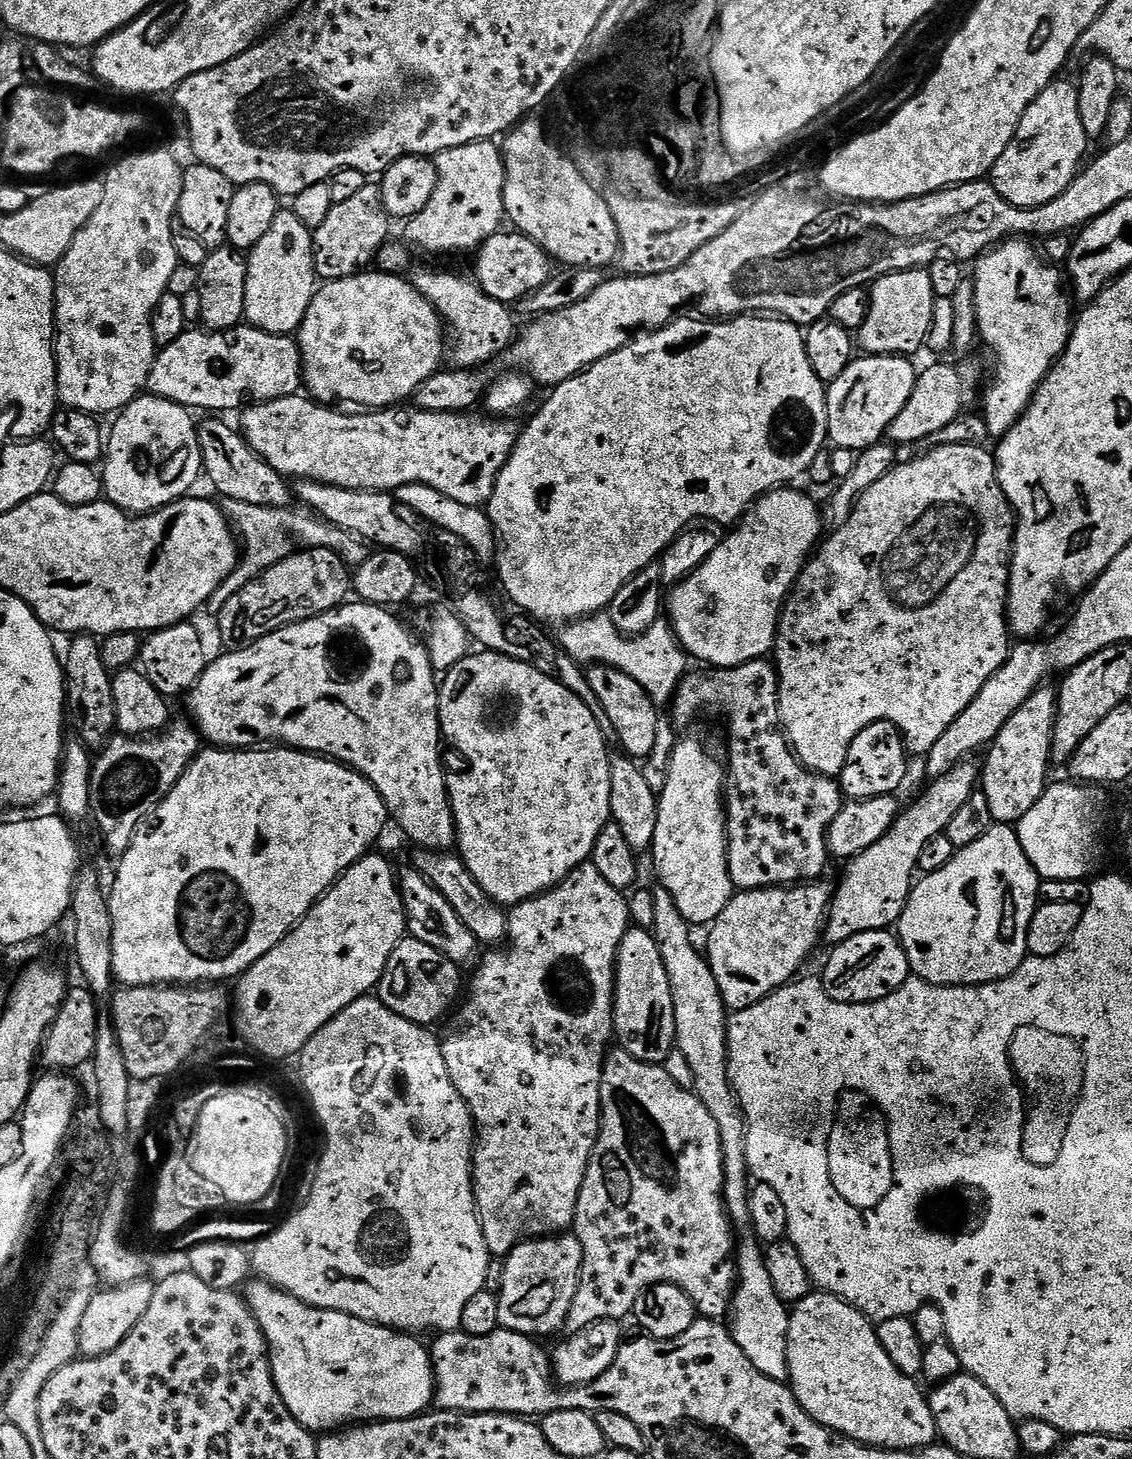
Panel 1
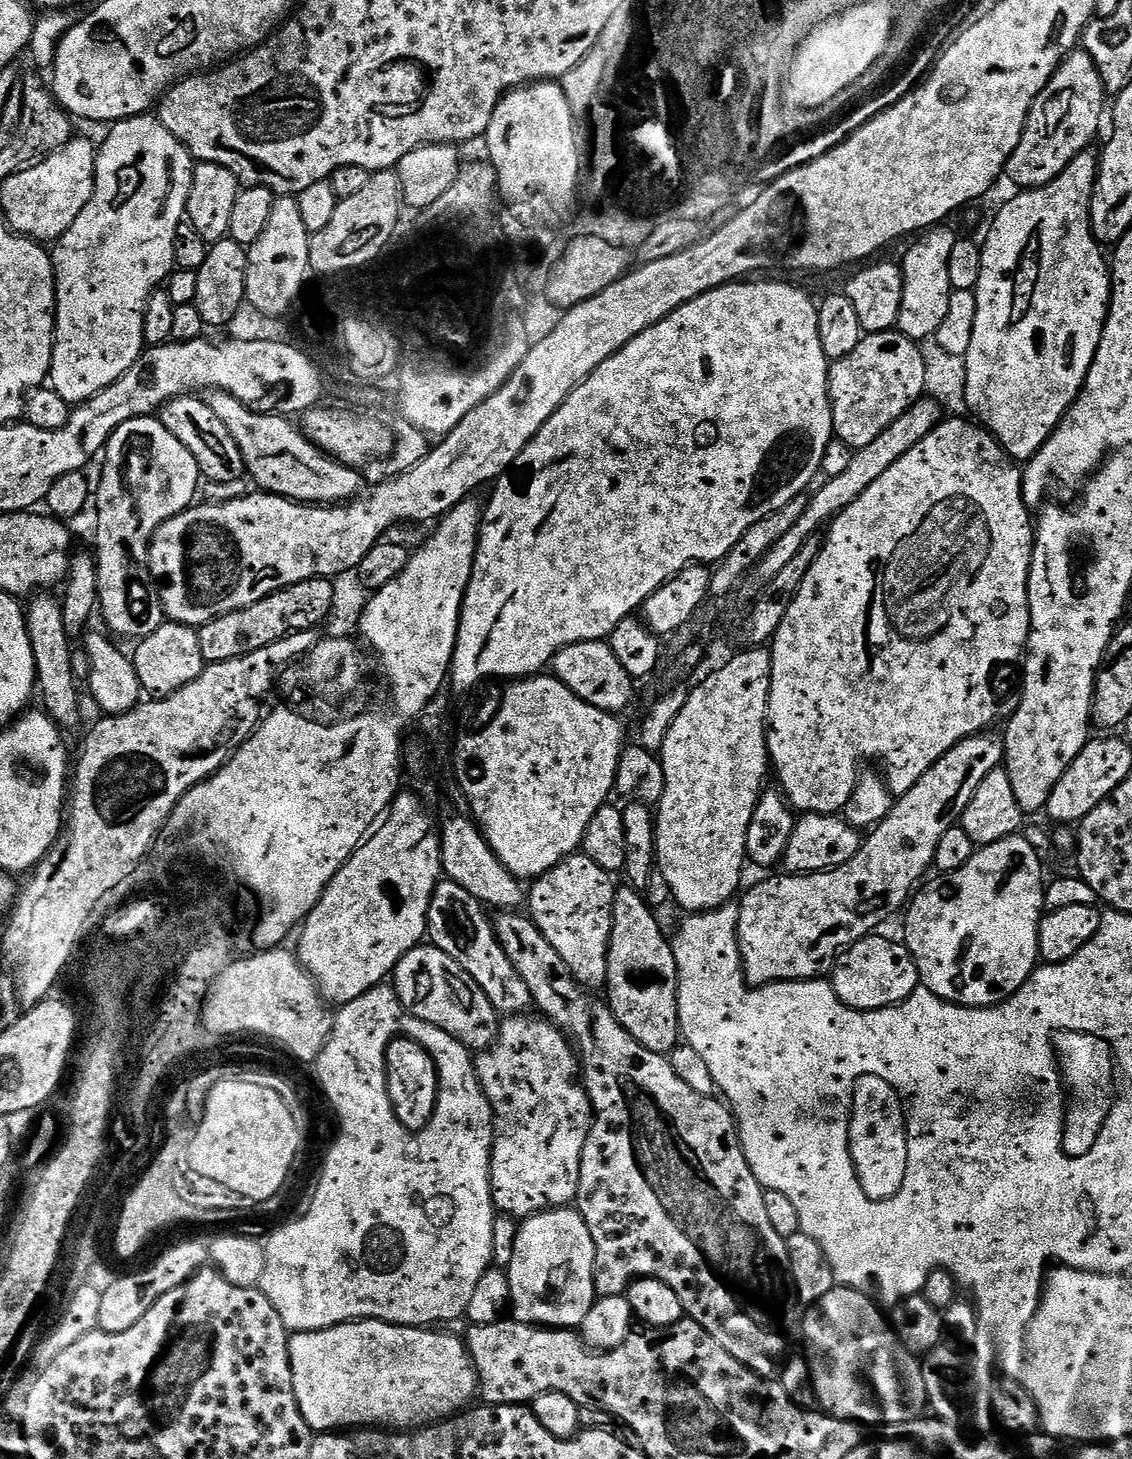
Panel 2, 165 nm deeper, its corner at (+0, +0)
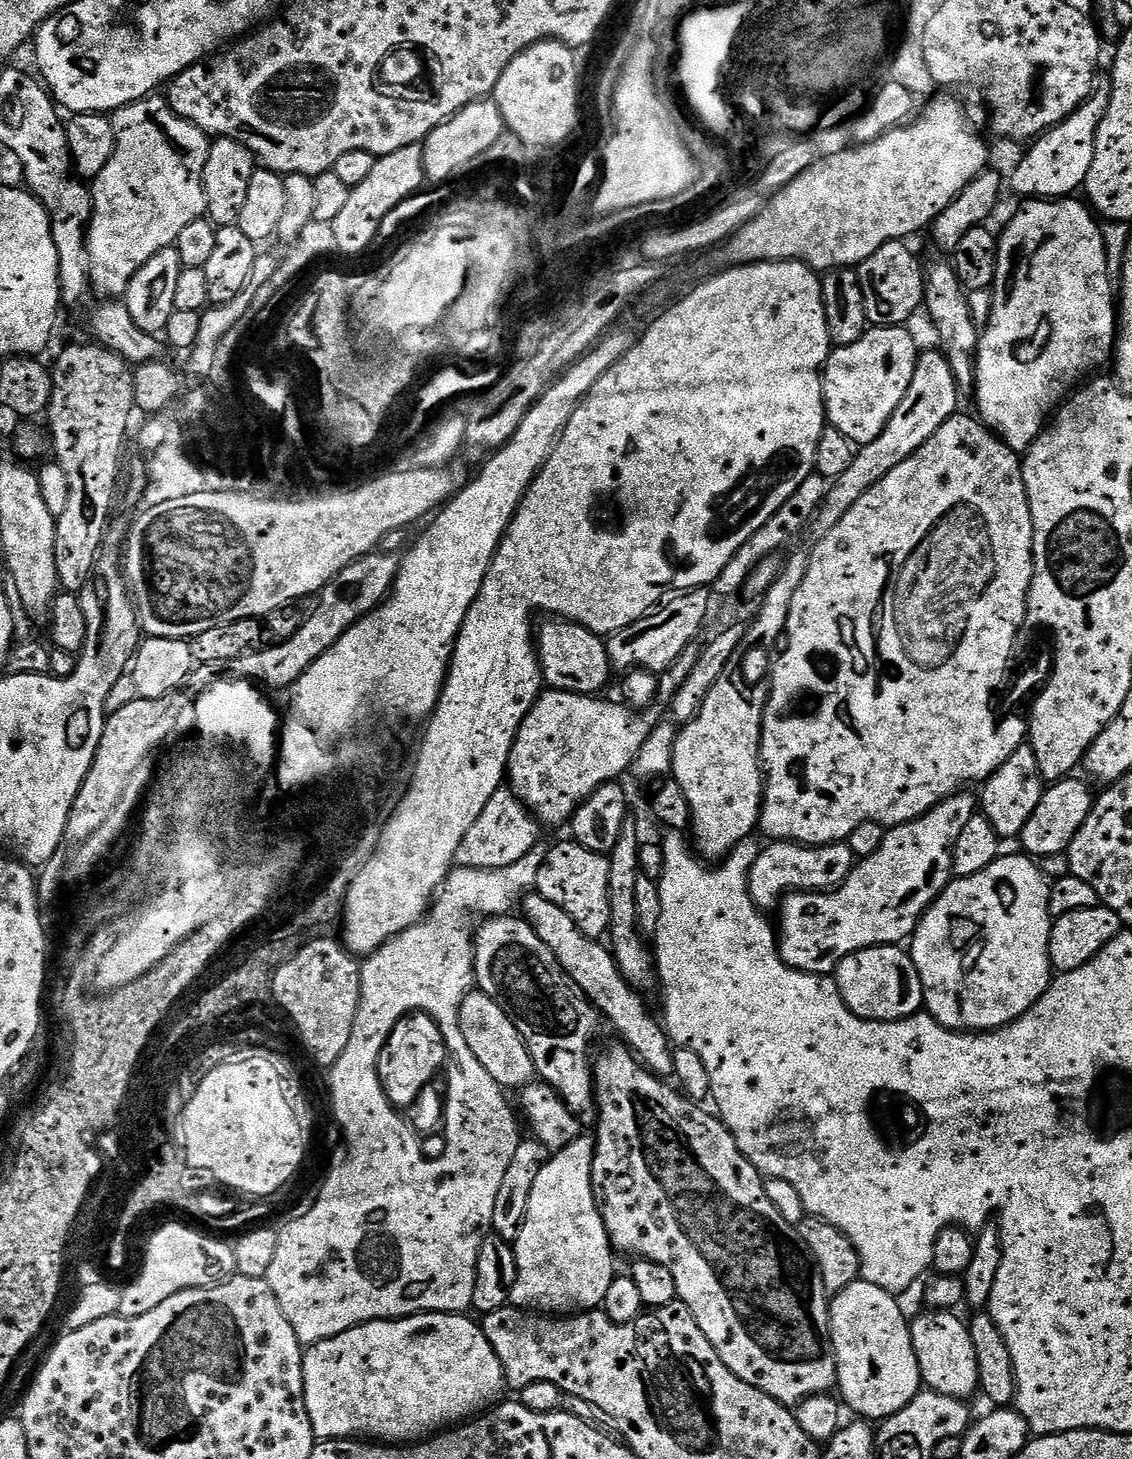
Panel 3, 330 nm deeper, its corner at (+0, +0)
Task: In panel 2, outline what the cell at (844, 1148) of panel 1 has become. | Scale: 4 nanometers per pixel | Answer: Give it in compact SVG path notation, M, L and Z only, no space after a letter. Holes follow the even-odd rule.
M866 1074L856 1080L852 1110L848 1118L848 1141L854 1170L862 1190L871 1200L888 1200L902 1186L908 1165L908 1117L904 1099L886 1078Z

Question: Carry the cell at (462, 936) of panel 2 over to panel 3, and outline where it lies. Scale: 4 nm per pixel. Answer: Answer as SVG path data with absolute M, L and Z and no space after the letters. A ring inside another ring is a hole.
M515 915L494 916L483 921L484 924L474 932L474 980L479 991L486 993L506 1010L508 1017L514 1022L518 1034L522 1034L528 1053L536 1067L537 1077L549 1084L559 1095L564 1105L576 1115L595 1117L596 1090L594 1087L594 1052L591 1052L592 1039L600 1032L602 1017L593 1008L592 1003L582 994L580 987L567 976L554 954L538 938L536 931L527 919L515 920Z

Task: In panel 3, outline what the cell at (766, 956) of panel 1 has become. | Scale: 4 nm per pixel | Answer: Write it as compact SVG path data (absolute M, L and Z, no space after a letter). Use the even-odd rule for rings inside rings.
M961 790L955 796L946 798L940 804L934 805L926 814L922 814L916 820L911 820L905 824L899 824L897 828L890 828L885 831L882 838L882 846L878 846L878 850L874 850L874 854L863 857L853 867L852 873L840 883L839 888L833 888L827 892L793 892L784 897L779 905L780 912L780 928L778 924L778 951L784 961L795 968L797 972L811 972L814 976L826 976L835 973L836 967L842 962L842 958L849 956L851 952L857 952L863 948L876 948L880 944L903 945L905 941L915 932L923 918L924 912L932 903L942 894L942 890L954 879L952 875L952 851L954 850L954 842L958 842L958 834L962 834L966 822L970 822L972 816L977 815L978 800L975 795L971 796L971 791Z

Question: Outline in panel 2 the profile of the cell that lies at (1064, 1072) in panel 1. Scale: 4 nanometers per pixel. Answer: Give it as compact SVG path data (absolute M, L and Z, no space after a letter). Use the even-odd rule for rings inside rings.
M1058 1032L1054 1036L1054 1047L1063 1083L1070 1093L1064 1118L1064 1152L1068 1156L1085 1156L1090 1154L1114 1103L1112 1045L1102 1036L1089 1032Z

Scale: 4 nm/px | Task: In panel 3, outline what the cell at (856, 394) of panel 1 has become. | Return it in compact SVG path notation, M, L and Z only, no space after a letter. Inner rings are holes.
M904 326L869 327L858 342L833 347L824 363L824 415L831 427L837 428L853 445L874 442L890 422L898 402L906 398L914 378L918 355L914 339Z

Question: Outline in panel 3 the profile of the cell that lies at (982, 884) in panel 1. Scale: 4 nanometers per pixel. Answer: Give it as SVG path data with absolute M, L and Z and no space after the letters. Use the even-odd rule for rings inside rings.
M1001 854L986 870L978 870L978 874L973 876L962 876L952 879L942 890L942 894L924 912L923 918L915 932L910 937L910 955L918 974L922 978L922 990L924 991L924 1008L928 1015L933 1016L937 1022L947 1028L953 1028L956 1032L993 1032L995 1028L1004 1028L1008 1024L1013 1024L1019 1016L1026 1014L1054 979L1054 969L1050 962L1050 930L1054 917L1050 914L1050 887L1049 877L1044 877L1040 873L1040 868L1035 859L1027 854L1020 856L1008 856Z

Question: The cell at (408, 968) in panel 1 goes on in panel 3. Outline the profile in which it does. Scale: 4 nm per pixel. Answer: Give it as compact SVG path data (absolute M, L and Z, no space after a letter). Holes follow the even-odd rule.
M479 990L468 992L460 1007L460 1025L466 1038L466 1046L474 1050L474 1058L482 1062L486 1074L490 1074L490 1078L494 1078L494 1082L498 1082L501 1088L523 1090L537 1079L536 1067L528 1053L528 1045L525 1044L522 1034L518 1034L506 1010L502 1010L502 1006L498 1006L492 996Z

